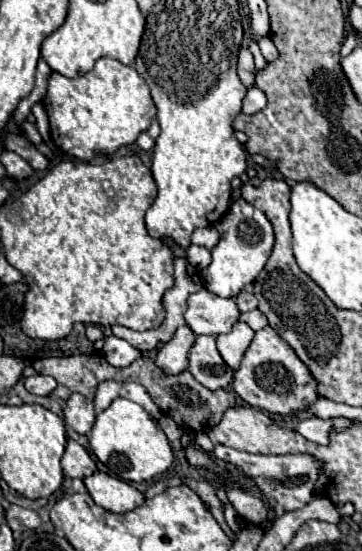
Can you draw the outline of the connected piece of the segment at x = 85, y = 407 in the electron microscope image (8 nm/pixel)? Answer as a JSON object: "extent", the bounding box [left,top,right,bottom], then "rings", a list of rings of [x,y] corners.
{"extent":[64,393,96,435],"rings":[[[72,393],[64,405],[66,425],[72,427],[76,433],[86,435],[86,433],[90,433],[94,419],[96,419],[96,413],[94,413],[92,401],[80,393]]]}

